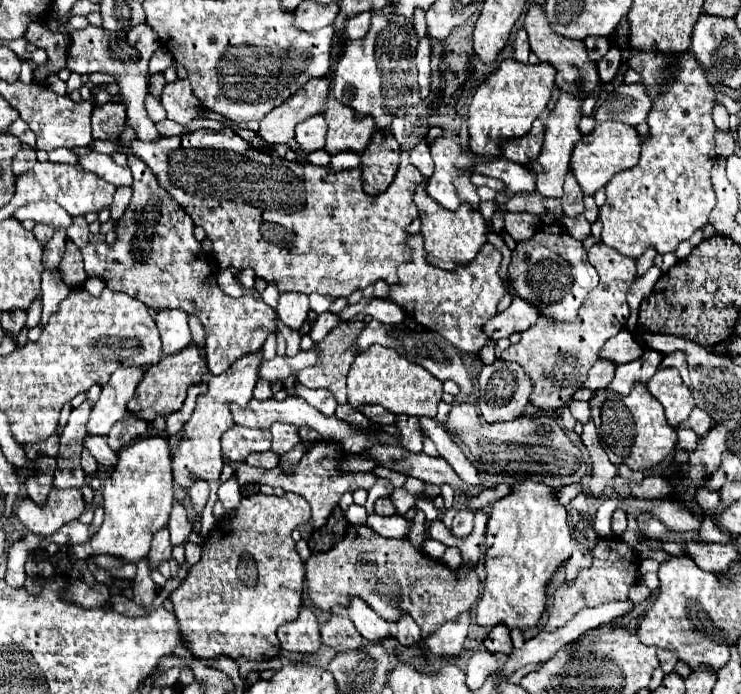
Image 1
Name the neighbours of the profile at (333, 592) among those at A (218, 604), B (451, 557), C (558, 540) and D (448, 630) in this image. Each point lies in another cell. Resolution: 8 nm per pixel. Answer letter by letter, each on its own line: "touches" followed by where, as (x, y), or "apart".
A: touches (304, 574)
B: touches (448, 566)
C: touches (479, 595)
D: touches (447, 621)

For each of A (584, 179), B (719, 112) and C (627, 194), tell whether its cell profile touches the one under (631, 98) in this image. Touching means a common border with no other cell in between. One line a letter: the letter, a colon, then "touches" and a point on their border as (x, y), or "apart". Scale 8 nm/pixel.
A: touches (617, 121)
B: apart
C: touches (651, 100)

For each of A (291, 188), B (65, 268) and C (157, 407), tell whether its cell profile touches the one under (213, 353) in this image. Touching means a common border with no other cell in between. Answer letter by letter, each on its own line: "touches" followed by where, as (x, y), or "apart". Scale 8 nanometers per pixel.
A: touches (163, 187)
B: touches (83, 264)
C: touches (207, 366)

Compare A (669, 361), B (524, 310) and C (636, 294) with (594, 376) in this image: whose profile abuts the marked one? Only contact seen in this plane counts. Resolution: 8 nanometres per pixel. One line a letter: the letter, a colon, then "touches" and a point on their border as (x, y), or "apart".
A: apart
B: apart
C: apart

